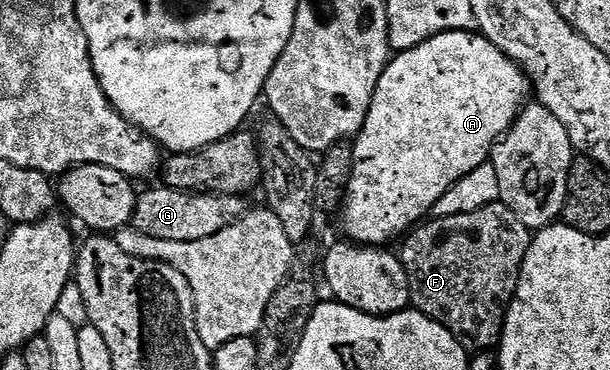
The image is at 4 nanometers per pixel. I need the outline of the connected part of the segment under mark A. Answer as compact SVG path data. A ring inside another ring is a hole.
M476 31L471 32L444 32L427 42L423 42L420 48L412 48L406 52L396 53L390 59L389 65L383 70L379 78L379 86L375 86L375 94L371 102L371 110L367 110L367 118L363 122L361 131L357 133L352 141L353 150L353 169L351 170L351 182L345 192L345 203L343 205L343 217L345 216L345 232L350 241L362 246L385 246L397 235L408 233L414 226L422 223L432 213L435 202L451 190L453 184L458 184L464 176L471 174L479 166L483 166L493 155L493 148L508 132L509 127L517 121L518 114L521 113L523 105L531 92L531 81L525 75L525 71L499 46L495 46L485 36Z

